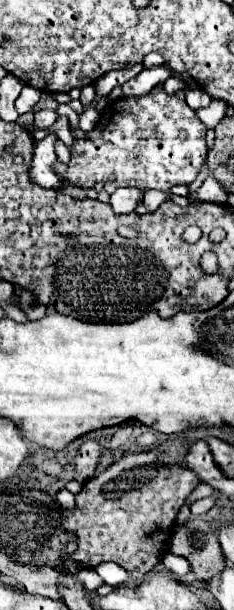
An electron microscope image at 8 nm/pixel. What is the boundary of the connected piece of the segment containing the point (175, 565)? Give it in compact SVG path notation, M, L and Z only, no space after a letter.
M166 554L166 556L162 556L162 564L164 564L164 568L166 570L170 570L172 574L176 574L176 576L182 576L182 574L186 574L188 572L188 560L186 558L182 558L182 556L174 556L174 554Z

